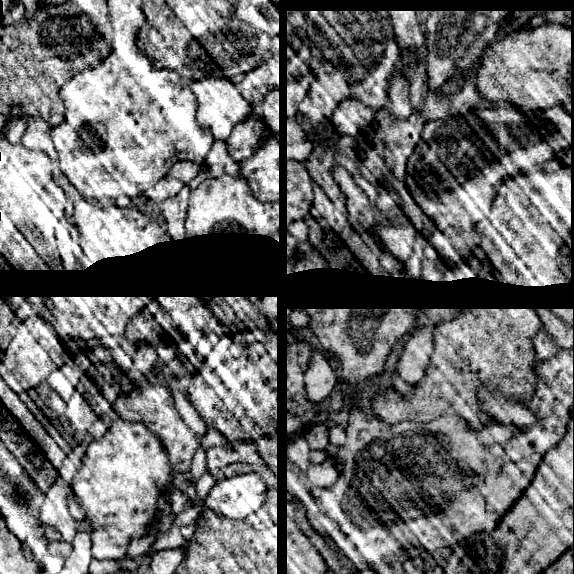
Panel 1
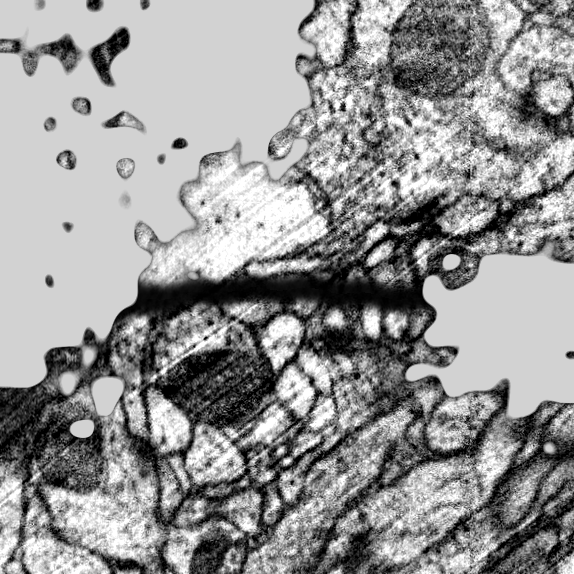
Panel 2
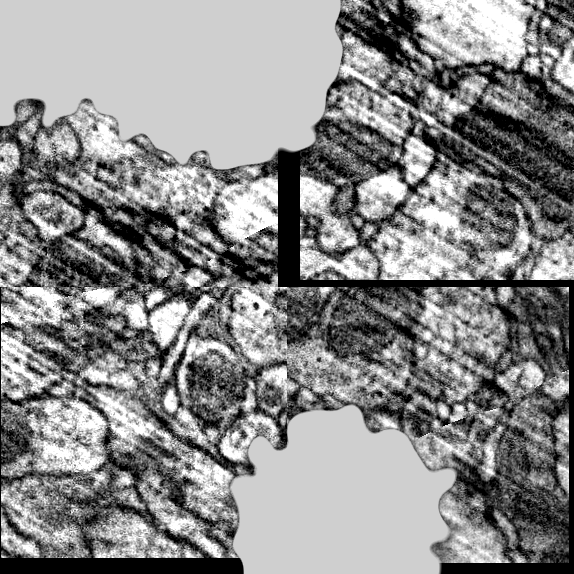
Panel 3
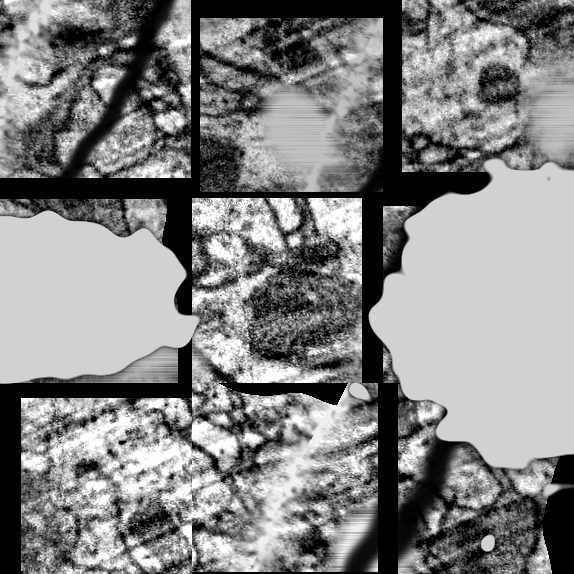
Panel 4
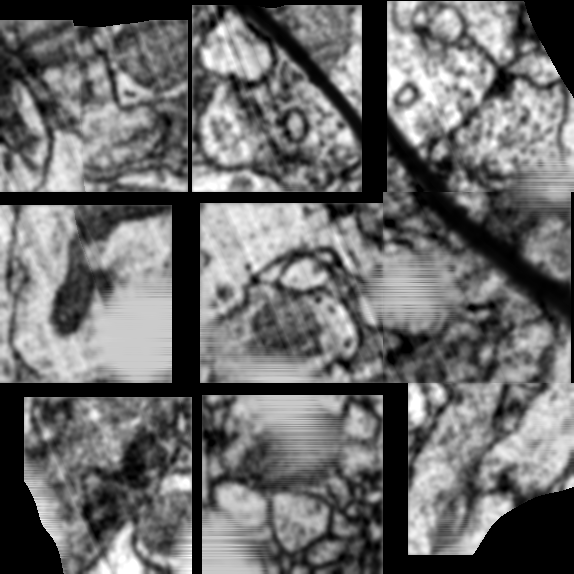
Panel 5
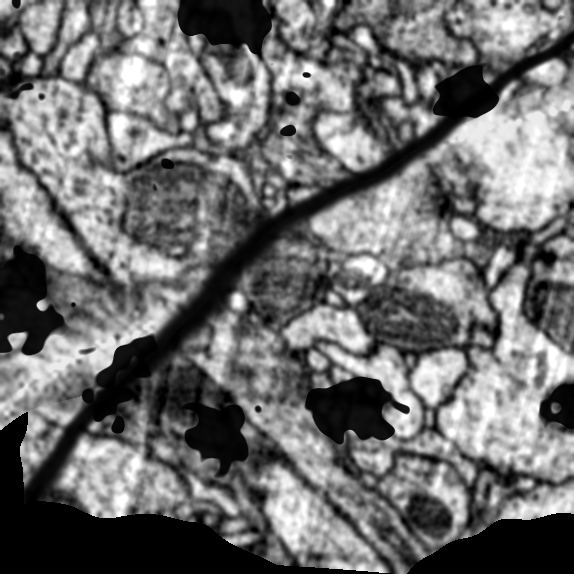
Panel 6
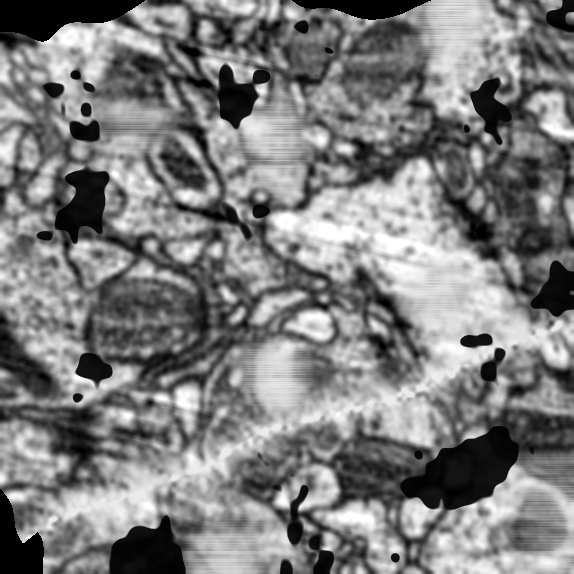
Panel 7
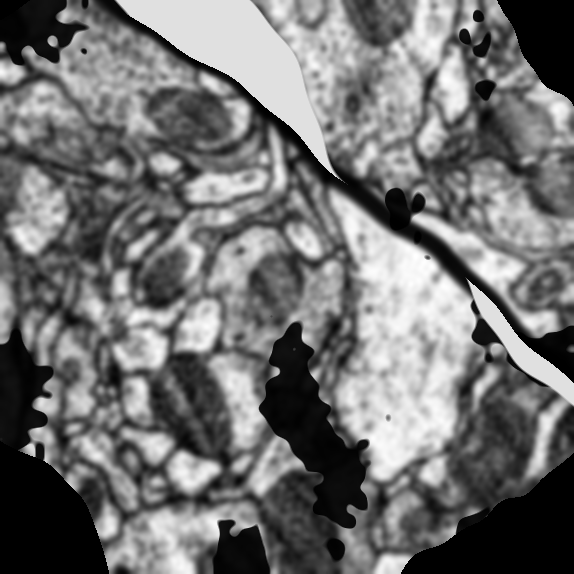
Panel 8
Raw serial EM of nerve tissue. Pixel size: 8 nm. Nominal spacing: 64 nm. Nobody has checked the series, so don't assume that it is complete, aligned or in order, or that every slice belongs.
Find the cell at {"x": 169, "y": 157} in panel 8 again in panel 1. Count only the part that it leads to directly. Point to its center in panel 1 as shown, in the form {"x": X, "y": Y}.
{"x": 414, "y": 568}

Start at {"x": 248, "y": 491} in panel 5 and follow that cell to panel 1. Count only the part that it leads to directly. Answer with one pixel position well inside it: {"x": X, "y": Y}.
{"x": 221, "y": 104}

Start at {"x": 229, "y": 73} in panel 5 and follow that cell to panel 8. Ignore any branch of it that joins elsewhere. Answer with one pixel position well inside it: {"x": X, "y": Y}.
{"x": 451, "y": 89}

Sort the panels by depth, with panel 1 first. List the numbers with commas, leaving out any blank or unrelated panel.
1, 4, 6, 7, 3, 8, 2, 5

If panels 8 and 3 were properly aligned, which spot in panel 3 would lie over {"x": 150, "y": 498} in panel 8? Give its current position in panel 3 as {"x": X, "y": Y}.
{"x": 380, "y": 242}

